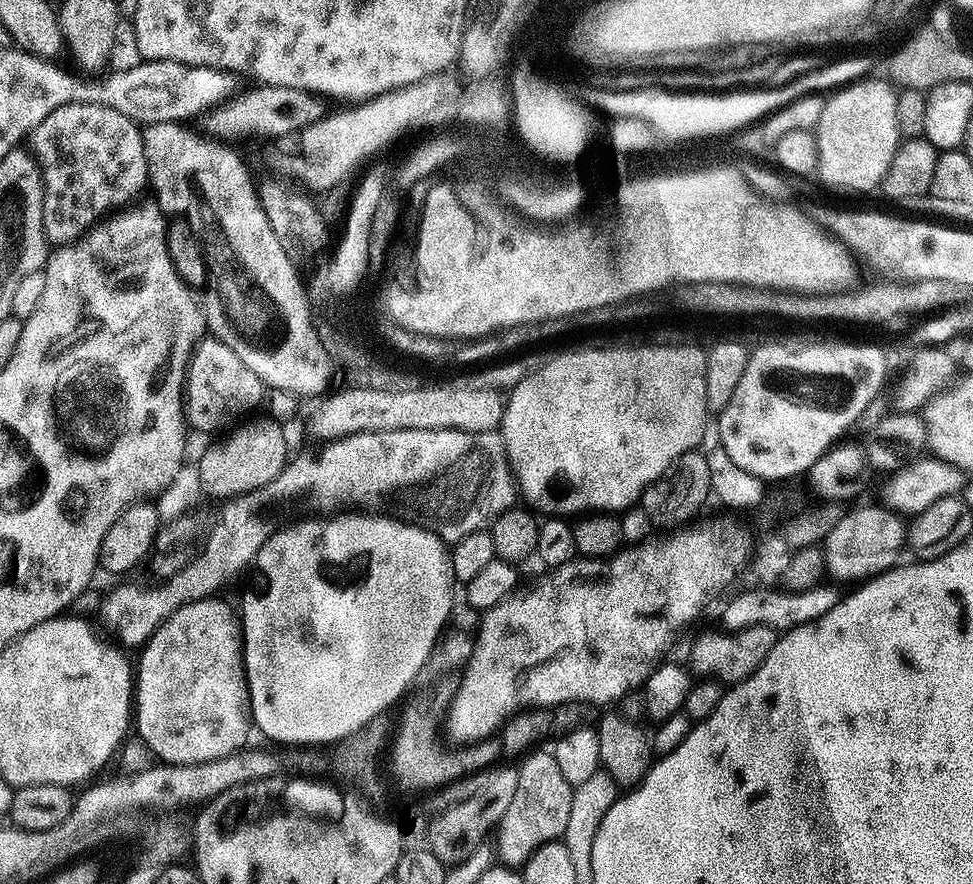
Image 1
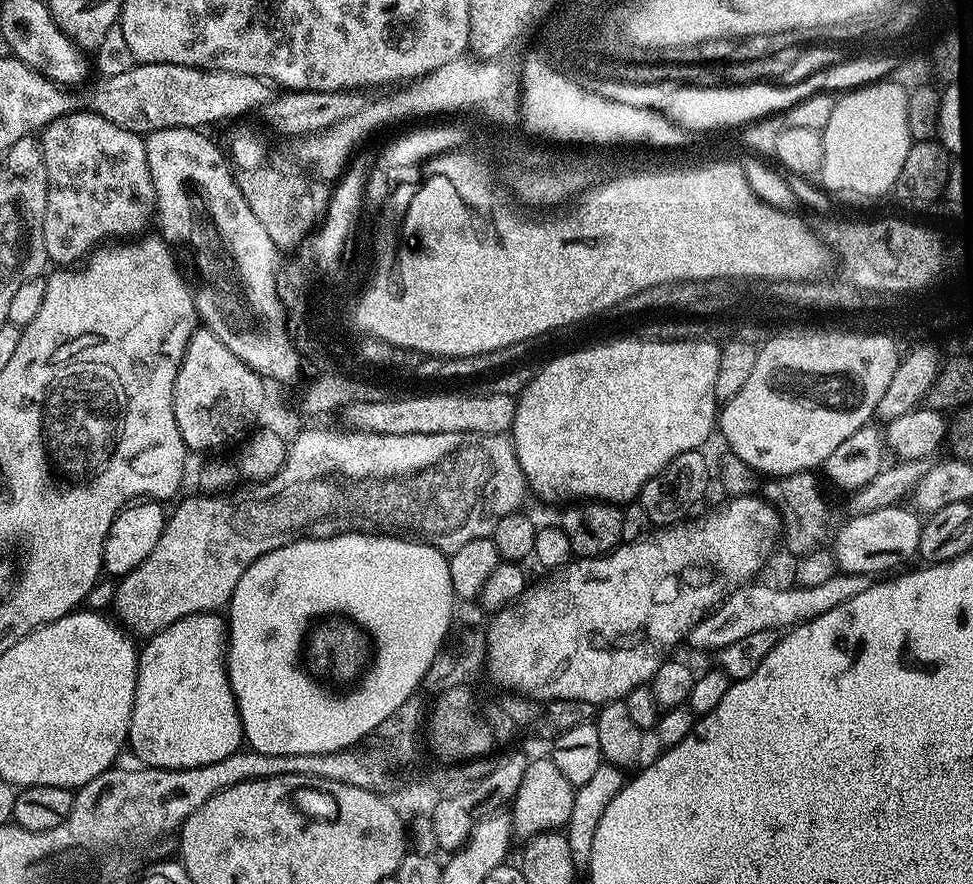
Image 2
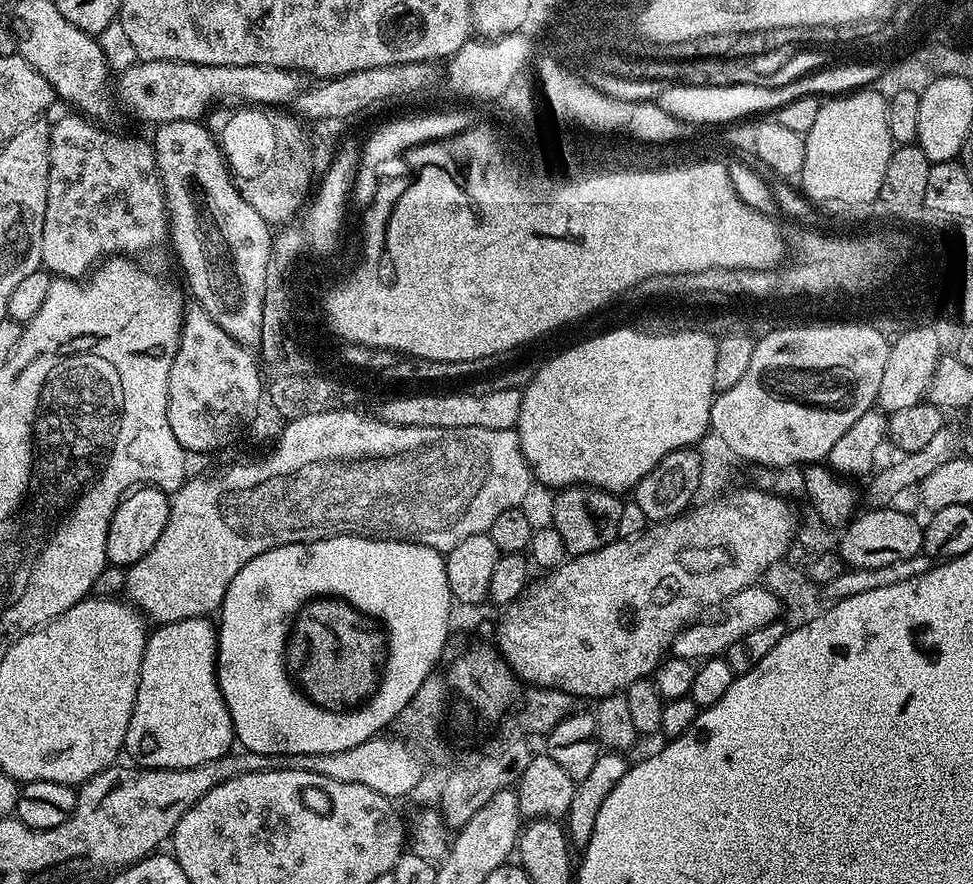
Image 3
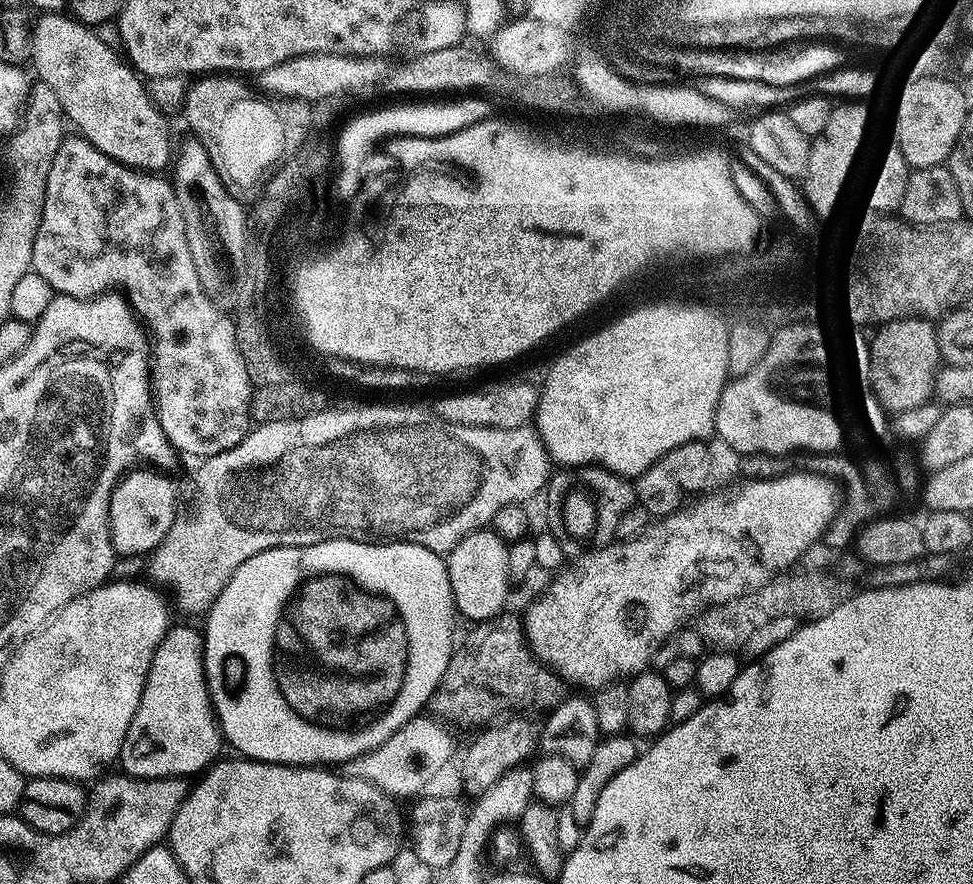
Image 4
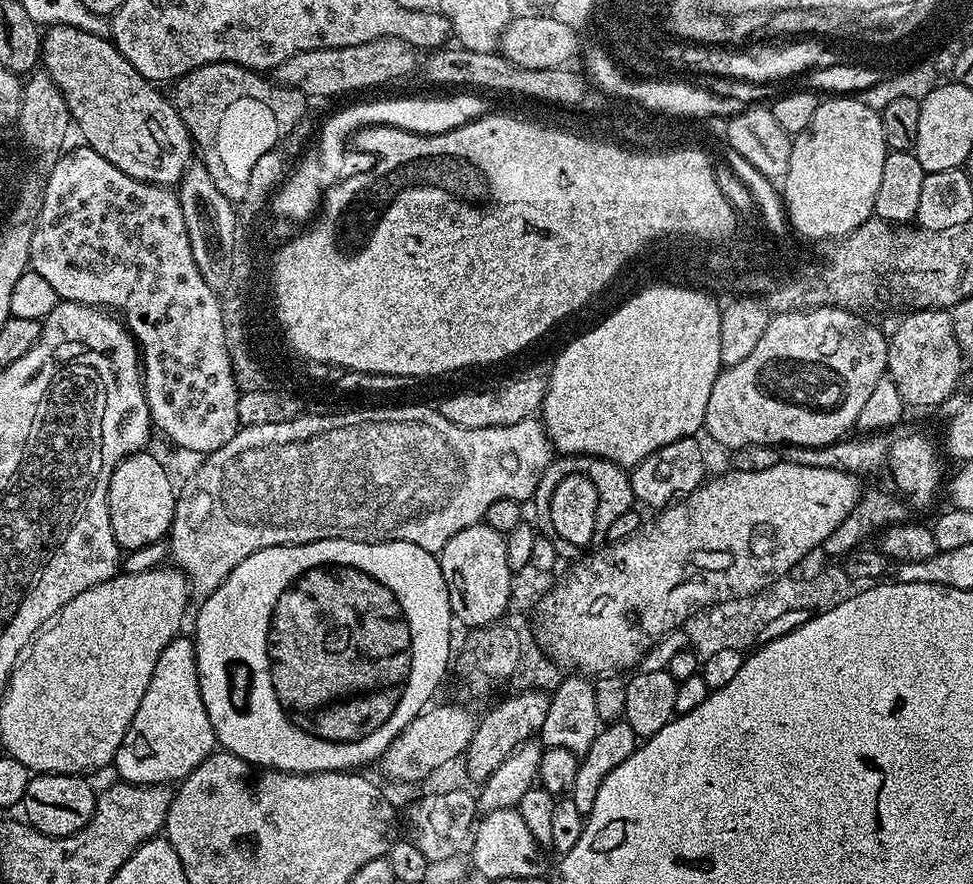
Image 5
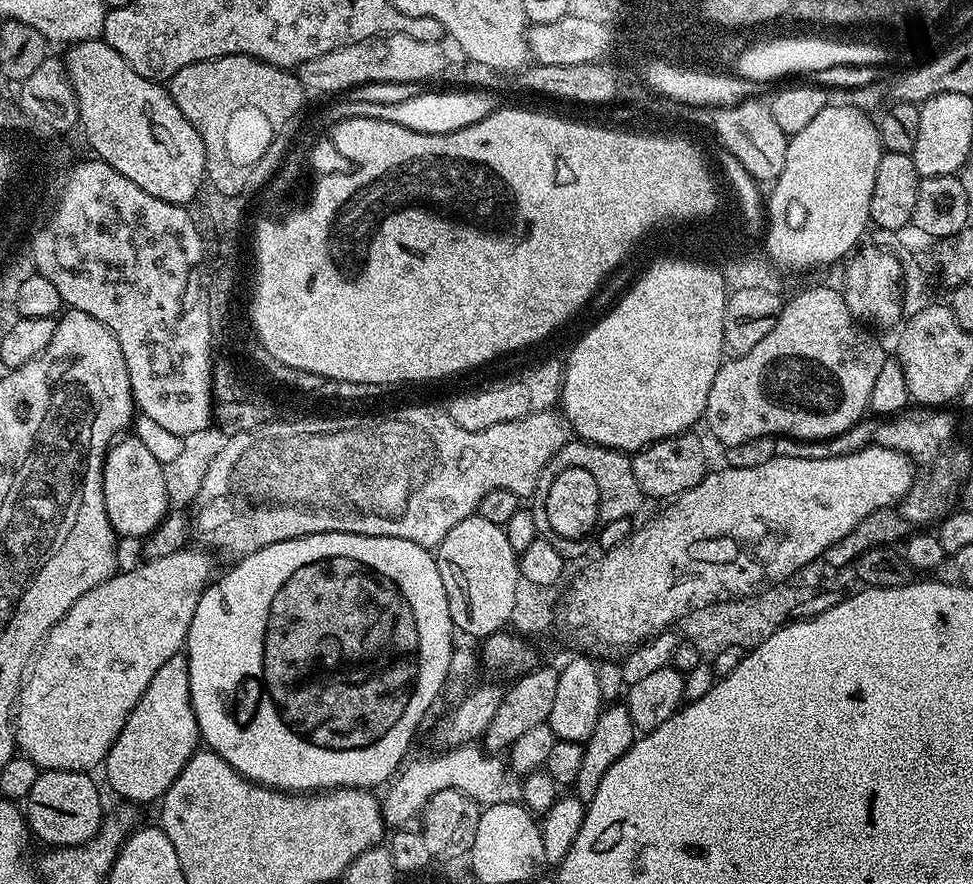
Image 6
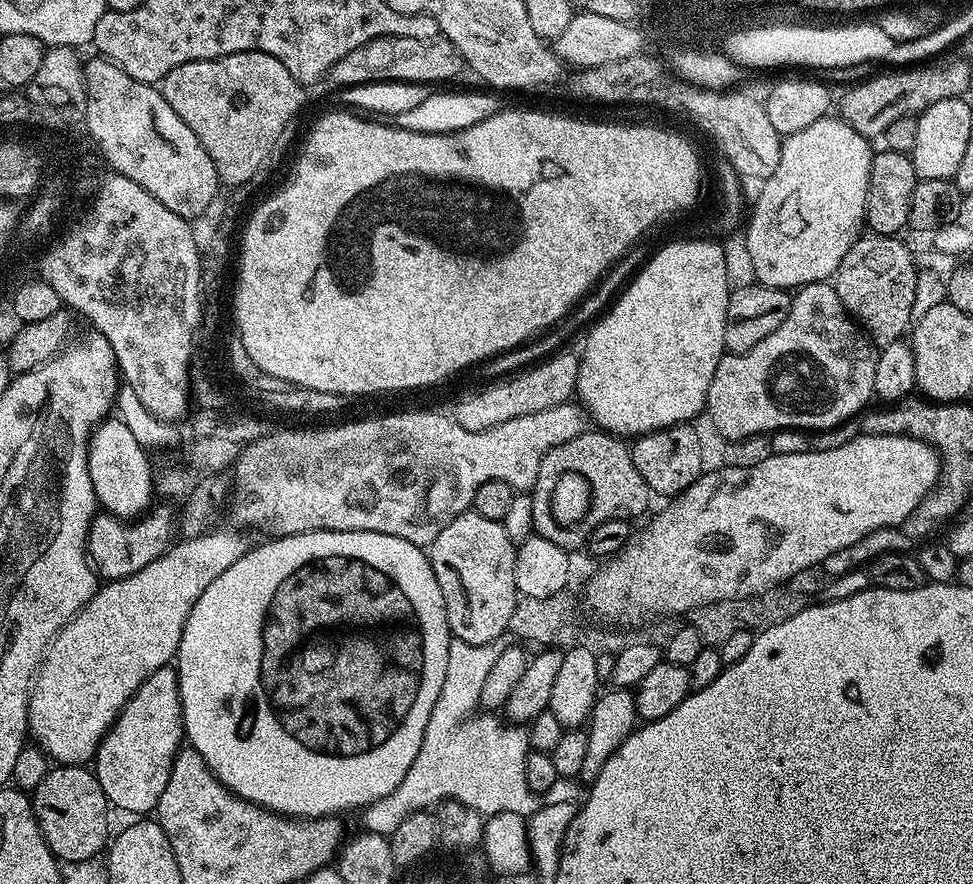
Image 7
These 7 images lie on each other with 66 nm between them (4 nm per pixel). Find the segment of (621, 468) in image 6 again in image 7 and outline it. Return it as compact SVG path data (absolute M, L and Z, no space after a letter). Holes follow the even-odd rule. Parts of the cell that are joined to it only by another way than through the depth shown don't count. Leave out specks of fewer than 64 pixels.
M585 430L579 432L574 438L562 442L562 446L554 446L554 450L550 450L550 454L546 454L546 458L542 458L542 466L538 466L536 485L530 489L532 505L534 506L534 526L532 530L537 536L545 536L547 540L557 539L558 534L556 534L556 531L558 531L558 525L552 513L551 499L554 498L554 488L557 486L558 480L567 472L580 474L589 482L591 500L588 512L582 521L583 527L586 526L585 529L594 529L607 520L627 520L632 522L635 521L635 516L642 515L648 508L650 489L642 478L642 474L638 474L638 466L634 466L631 447L621 437L611 432Z

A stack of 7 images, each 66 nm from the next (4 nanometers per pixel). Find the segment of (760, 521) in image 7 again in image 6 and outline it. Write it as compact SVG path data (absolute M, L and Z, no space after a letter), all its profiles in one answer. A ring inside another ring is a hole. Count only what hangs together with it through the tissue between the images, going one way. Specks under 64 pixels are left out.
M872 446L870 448L859 448L857 452L851 452L845 456L834 458L788 458L774 456L772 460L760 466L753 466L749 469L736 469L729 466L721 466L717 472L709 471L688 492L675 497L649 524L644 524L635 529L631 536L618 546L601 551L597 560L592 560L576 577L572 580L572 585L568 588L568 593L564 596L564 609L558 612L558 620L561 620L562 631L572 632L578 642L578 649L581 653L592 658L616 658L621 654L627 654L636 648L636 640L644 640L644 636L657 636L660 632L667 632L673 627L672 623L683 621L692 611L698 610L704 604L714 603L720 597L741 598L758 596L768 588L776 584L787 582L792 576L803 573L807 564L819 561L824 552L830 546L846 535L864 518L875 511L883 508L891 509L899 505L912 486L912 481L916 477L917 467L913 464L911 456L904 452L899 452L896 448L883 448L882 446Z

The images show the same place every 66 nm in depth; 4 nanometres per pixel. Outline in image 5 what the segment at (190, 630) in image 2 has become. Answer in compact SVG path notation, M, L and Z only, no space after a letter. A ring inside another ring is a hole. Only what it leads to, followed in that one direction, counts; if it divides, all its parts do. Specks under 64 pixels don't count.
M180 634L160 652L150 686L146 686L146 694L142 694L142 702L126 730L126 738L116 752L114 769L125 784L168 786L190 775L216 747L216 735L200 693L196 645Z

